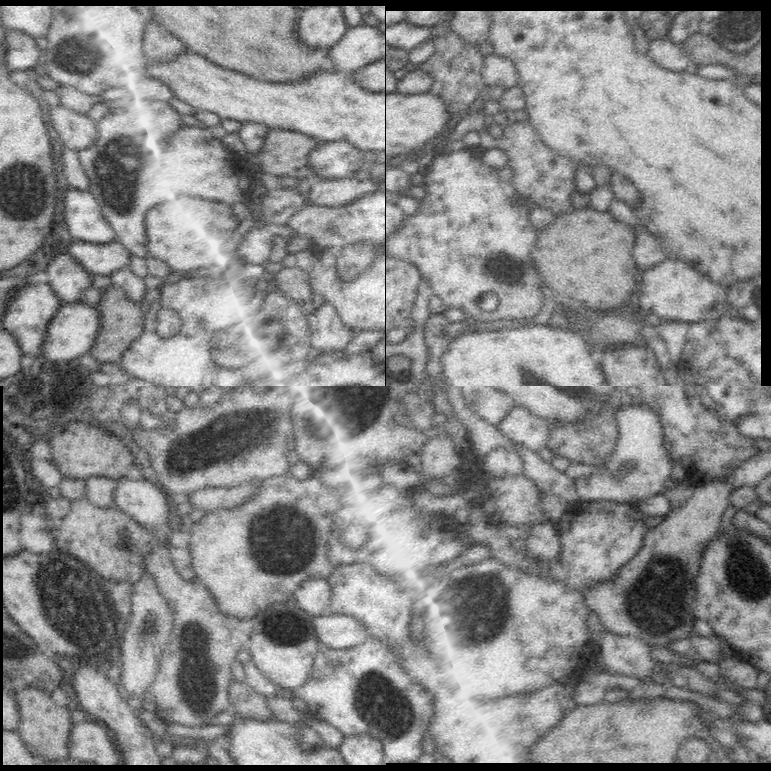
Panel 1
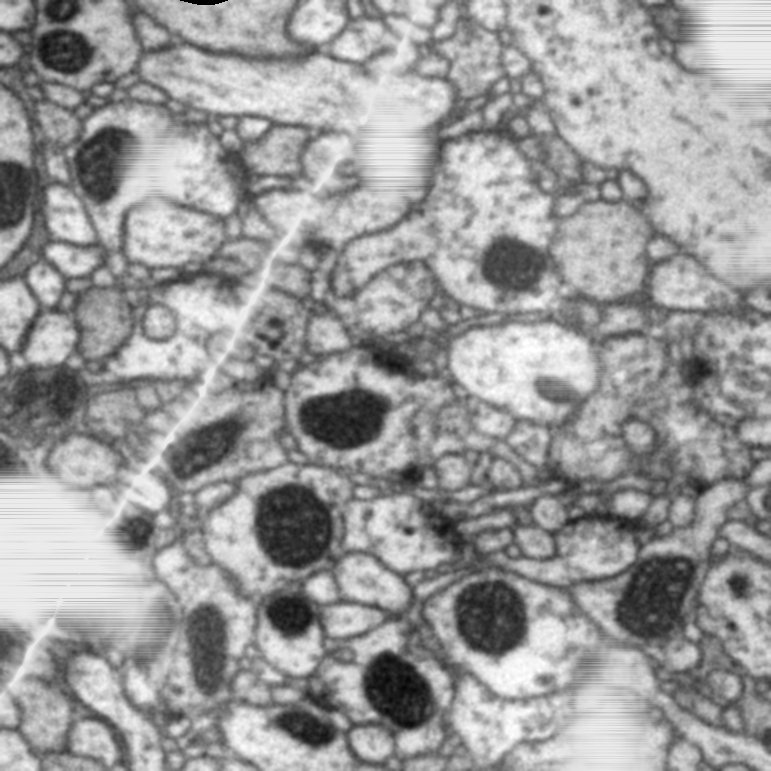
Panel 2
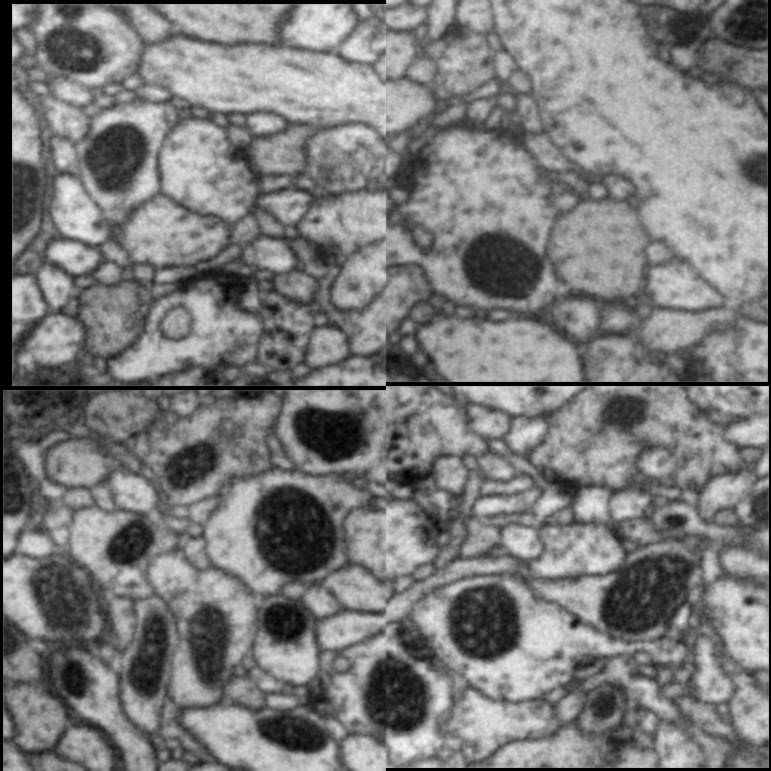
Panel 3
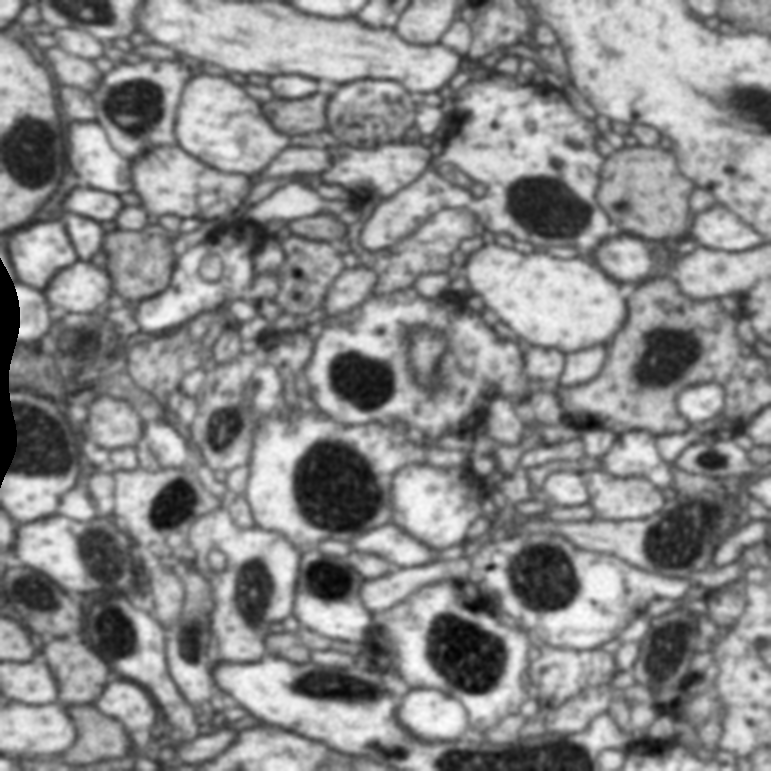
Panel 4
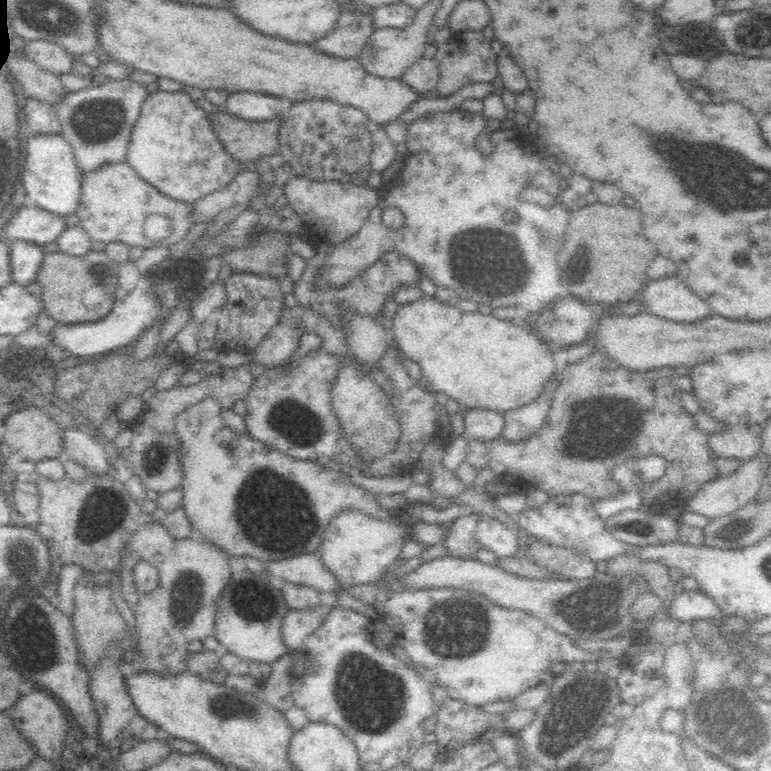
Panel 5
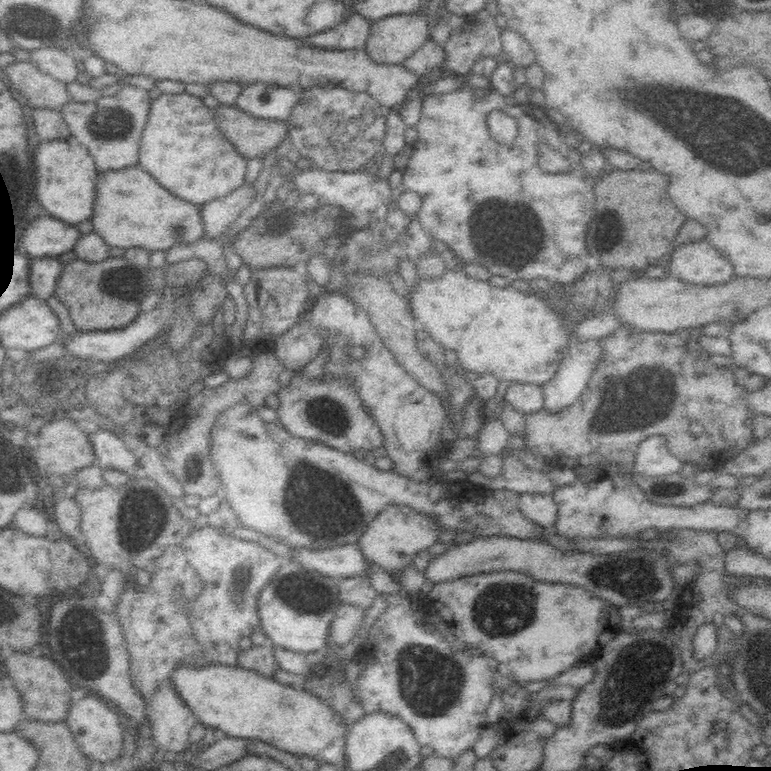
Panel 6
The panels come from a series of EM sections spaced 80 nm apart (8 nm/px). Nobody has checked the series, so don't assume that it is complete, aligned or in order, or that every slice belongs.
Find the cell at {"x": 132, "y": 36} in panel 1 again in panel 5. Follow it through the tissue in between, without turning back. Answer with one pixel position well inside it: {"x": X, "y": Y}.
{"x": 45, "y": 1}

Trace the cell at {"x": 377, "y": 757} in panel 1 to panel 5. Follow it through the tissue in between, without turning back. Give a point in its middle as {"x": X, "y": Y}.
{"x": 325, "y": 759}

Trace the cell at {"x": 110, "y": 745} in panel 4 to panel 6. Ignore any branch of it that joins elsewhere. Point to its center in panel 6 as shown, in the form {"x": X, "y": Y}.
{"x": 60, "y": 762}

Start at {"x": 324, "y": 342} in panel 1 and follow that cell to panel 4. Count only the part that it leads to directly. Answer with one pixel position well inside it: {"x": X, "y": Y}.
{"x": 353, "y": 286}

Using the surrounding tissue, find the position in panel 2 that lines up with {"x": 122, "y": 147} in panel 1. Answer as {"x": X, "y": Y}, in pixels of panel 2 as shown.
{"x": 112, "y": 144}

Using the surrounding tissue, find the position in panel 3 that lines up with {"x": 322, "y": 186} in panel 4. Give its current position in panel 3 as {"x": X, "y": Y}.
{"x": 292, "y": 236}

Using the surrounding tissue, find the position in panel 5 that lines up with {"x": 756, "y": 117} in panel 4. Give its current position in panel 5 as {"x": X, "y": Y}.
{"x": 727, "y": 185}

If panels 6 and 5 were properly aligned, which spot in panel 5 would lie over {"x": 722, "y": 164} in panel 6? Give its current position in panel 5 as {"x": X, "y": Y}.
{"x": 702, "y": 205}

